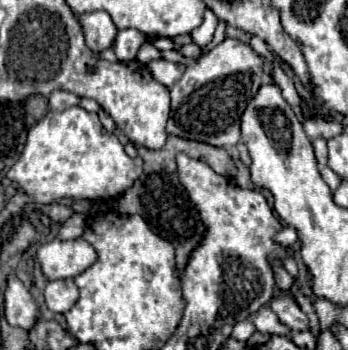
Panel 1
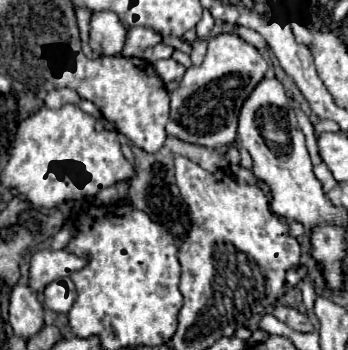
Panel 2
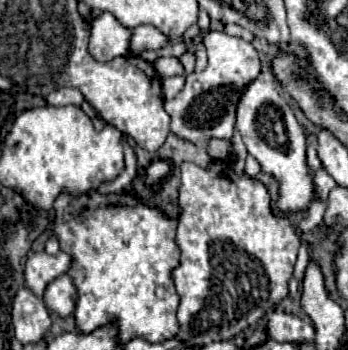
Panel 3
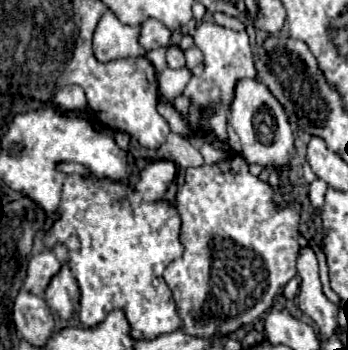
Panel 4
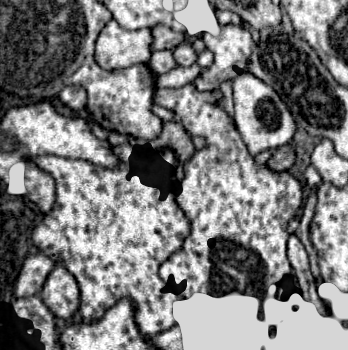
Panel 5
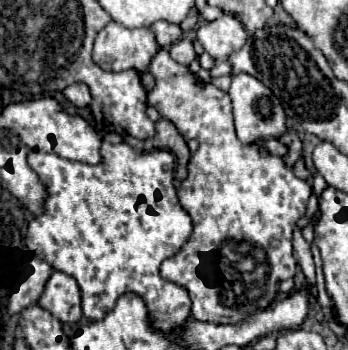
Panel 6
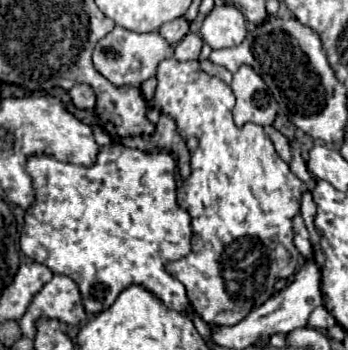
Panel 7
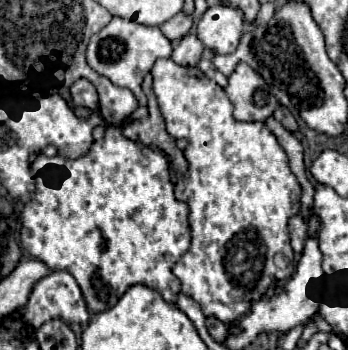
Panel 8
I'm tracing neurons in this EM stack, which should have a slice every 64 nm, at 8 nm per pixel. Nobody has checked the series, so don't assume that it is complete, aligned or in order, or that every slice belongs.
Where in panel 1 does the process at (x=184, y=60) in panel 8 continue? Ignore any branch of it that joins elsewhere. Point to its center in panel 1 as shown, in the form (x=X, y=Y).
(x=167, y=73)

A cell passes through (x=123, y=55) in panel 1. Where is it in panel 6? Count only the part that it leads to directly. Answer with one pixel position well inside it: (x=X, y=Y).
(x=167, y=35)

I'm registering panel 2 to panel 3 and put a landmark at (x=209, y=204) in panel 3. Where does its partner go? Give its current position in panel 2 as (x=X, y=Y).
(x=207, y=201)

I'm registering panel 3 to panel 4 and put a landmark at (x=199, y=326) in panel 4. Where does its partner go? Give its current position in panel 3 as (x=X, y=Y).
(x=202, y=326)

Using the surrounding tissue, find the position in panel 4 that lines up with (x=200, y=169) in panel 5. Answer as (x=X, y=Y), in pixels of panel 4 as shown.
(x=203, y=176)

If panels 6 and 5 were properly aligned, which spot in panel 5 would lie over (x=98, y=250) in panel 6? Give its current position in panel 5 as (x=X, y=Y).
(x=99, y=248)

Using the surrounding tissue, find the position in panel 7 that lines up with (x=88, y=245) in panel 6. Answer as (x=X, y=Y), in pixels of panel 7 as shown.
(x=87, y=245)

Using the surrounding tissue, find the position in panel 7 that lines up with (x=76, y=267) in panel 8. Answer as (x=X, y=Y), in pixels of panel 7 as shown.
(x=75, y=268)

